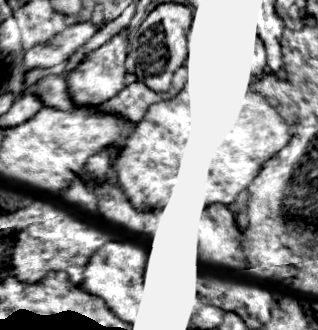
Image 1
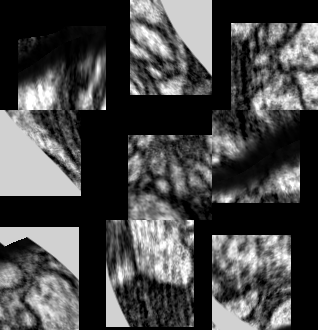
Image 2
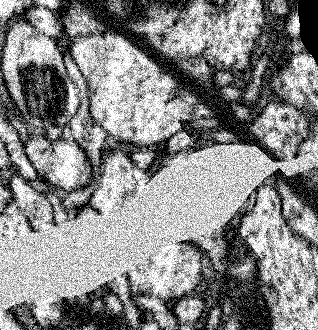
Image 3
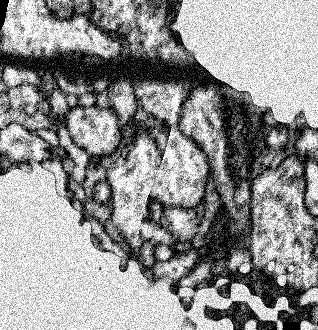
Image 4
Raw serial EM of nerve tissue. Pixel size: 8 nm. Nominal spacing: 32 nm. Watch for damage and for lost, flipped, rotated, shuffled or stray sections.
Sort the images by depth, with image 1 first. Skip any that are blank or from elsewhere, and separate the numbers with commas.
1, 3, 4, 2

